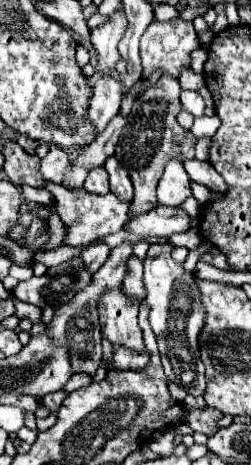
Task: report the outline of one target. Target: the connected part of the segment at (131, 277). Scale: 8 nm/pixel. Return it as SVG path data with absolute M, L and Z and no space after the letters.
M130 258L128 260L128 274L124 278L122 290L126 290L128 298L136 298L136 302L142 304L142 298L146 298L146 288L142 286L142 260Z

